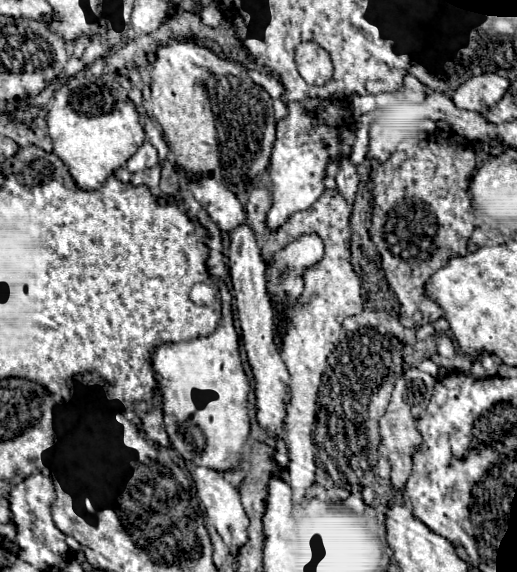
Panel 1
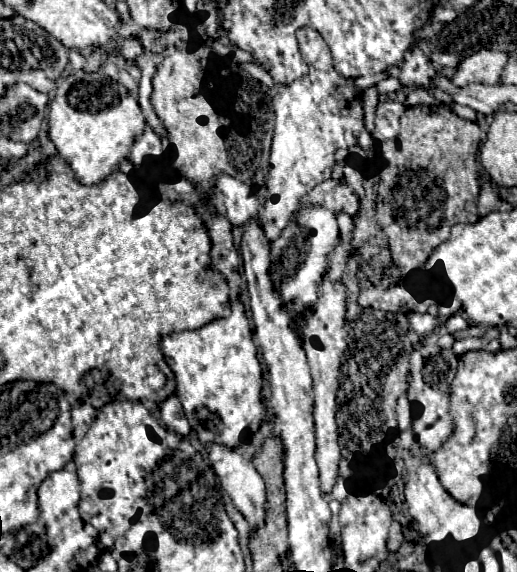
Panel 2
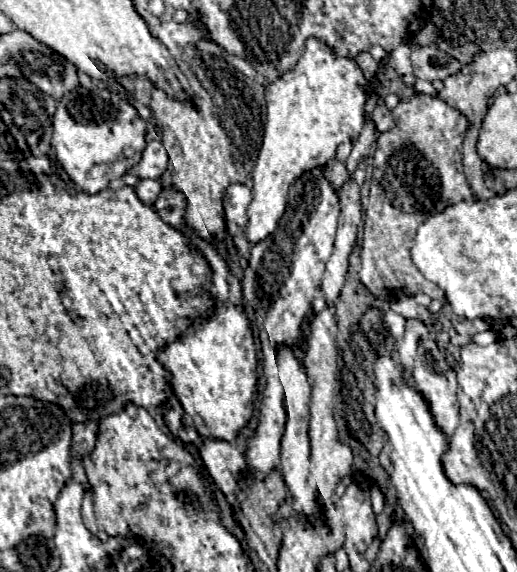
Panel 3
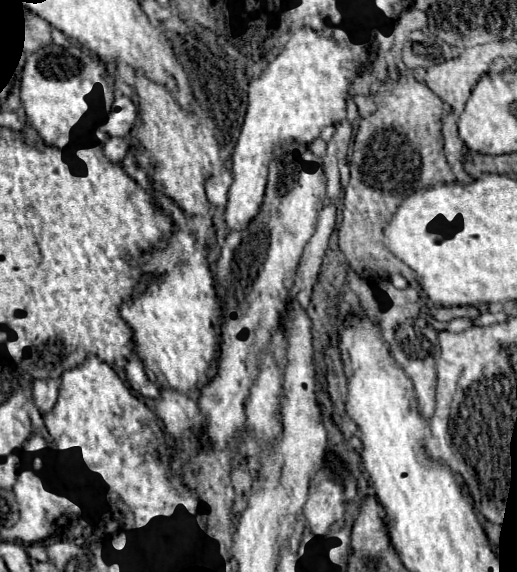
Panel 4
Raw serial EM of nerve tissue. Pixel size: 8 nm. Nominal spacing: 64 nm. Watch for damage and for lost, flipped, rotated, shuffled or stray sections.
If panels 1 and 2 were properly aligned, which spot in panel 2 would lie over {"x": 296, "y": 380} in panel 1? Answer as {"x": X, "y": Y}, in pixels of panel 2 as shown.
{"x": 313, "y": 361}

